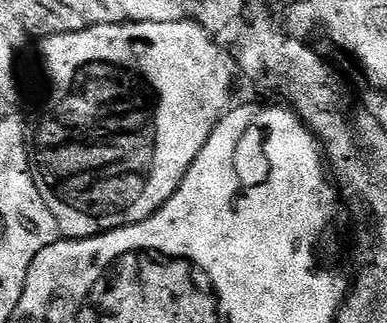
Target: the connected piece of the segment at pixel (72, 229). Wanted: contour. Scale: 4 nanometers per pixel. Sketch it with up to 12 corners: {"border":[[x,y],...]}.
{"border":[[187,17],[41,39],[34,185],[64,239],[146,221],[229,106]]}

